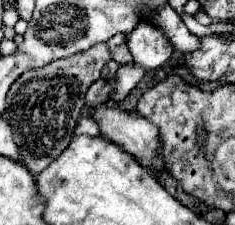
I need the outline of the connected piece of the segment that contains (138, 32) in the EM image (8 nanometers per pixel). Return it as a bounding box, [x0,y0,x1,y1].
[128,22,172,70]

